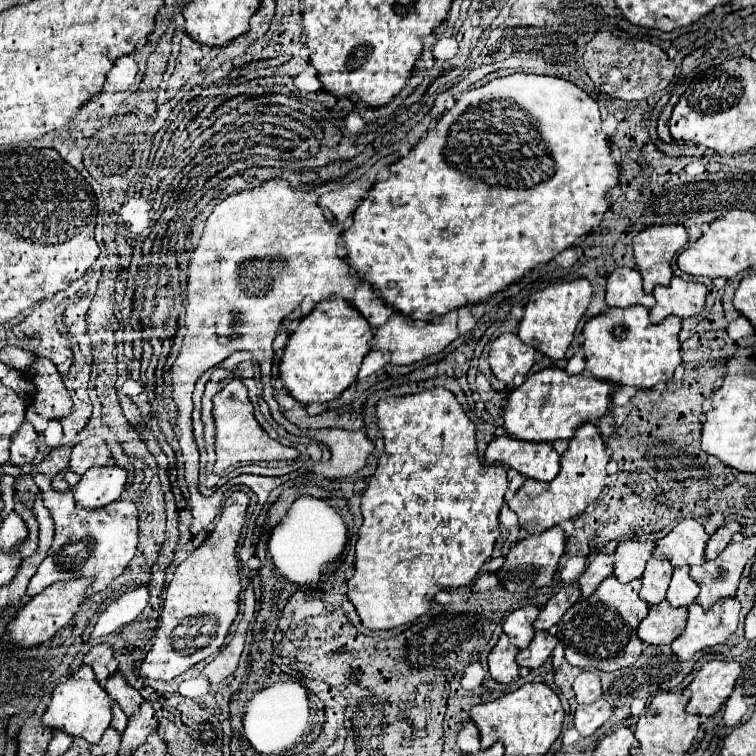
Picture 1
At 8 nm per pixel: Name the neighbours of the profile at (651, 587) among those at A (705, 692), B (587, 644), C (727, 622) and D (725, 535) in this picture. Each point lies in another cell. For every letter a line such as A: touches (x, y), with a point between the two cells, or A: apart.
A: apart
B: touches (640, 596)
C: apart
D: apart

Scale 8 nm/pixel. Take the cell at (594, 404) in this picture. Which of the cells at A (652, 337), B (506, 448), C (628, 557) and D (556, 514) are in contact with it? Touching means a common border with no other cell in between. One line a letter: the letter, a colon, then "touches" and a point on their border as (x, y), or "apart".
A: touches (598, 379)
B: touches (527, 441)
C: apart
D: touches (578, 426)

